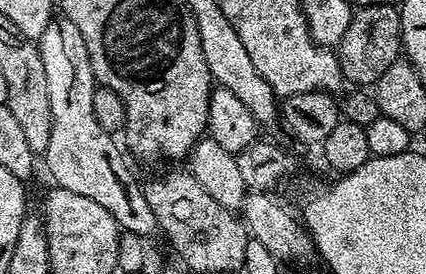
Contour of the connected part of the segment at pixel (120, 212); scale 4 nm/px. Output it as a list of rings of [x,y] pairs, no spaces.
[[[51,20],[40,38],[40,48],[44,75],[48,75],[48,99],[52,103],[52,139],[48,139],[44,154],[50,177],[54,180],[51,182],[59,189],[84,195],[84,199],[96,199],[104,211],[118,220],[123,230],[141,235],[155,232],[158,220],[152,215],[152,207],[148,207],[142,195],[130,193],[122,157],[94,114],[96,82],[80,33],[71,21]]]

